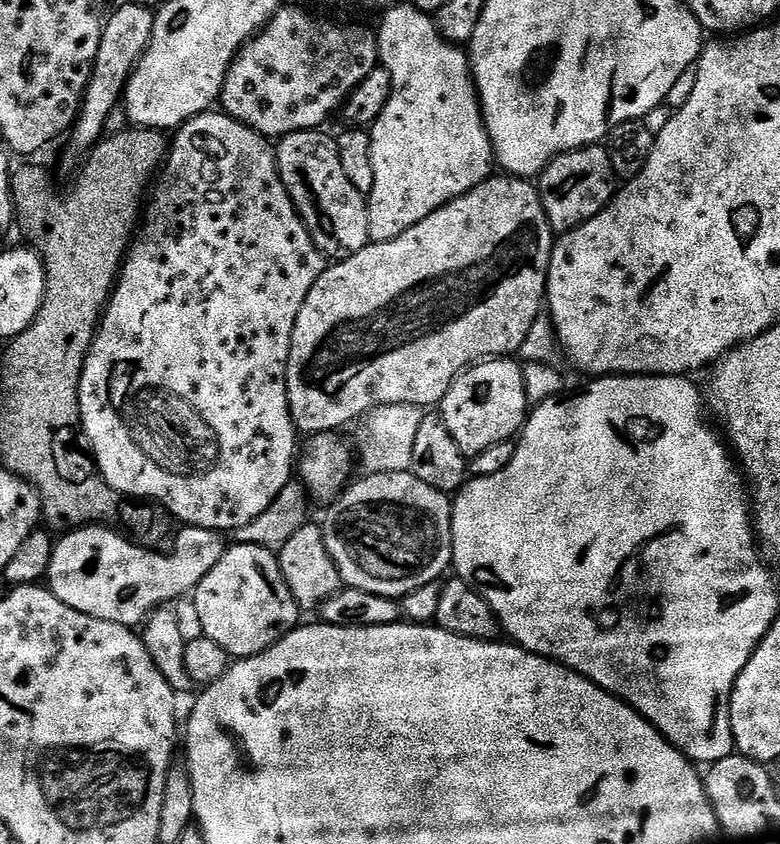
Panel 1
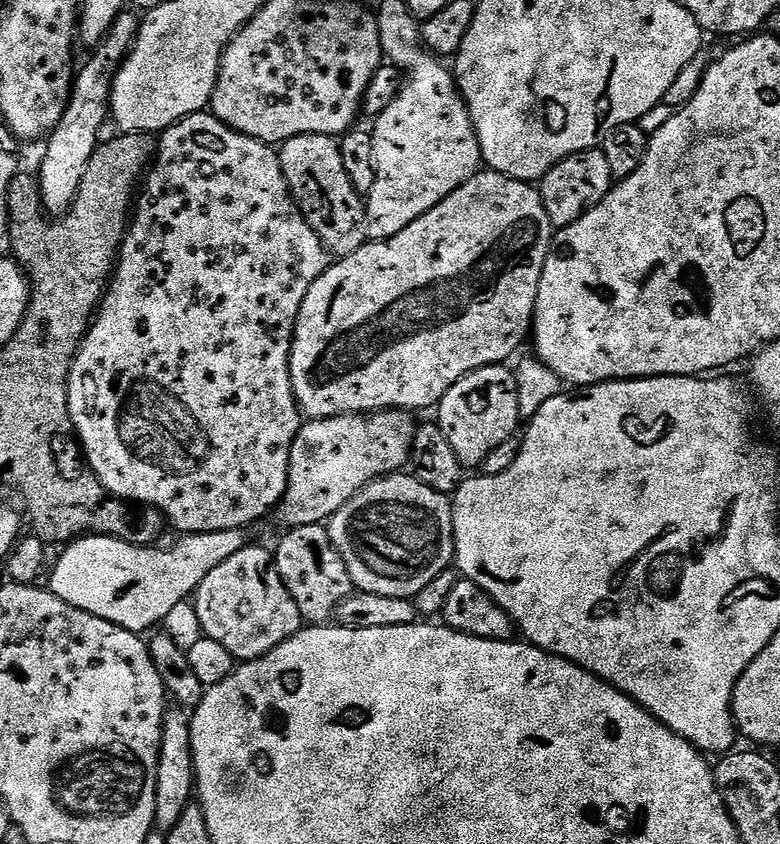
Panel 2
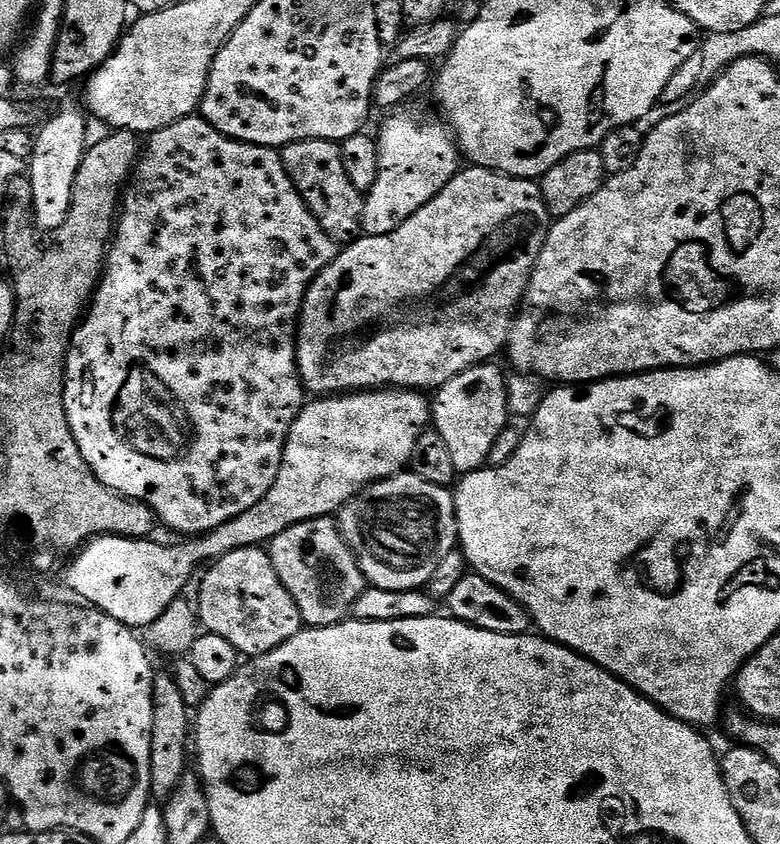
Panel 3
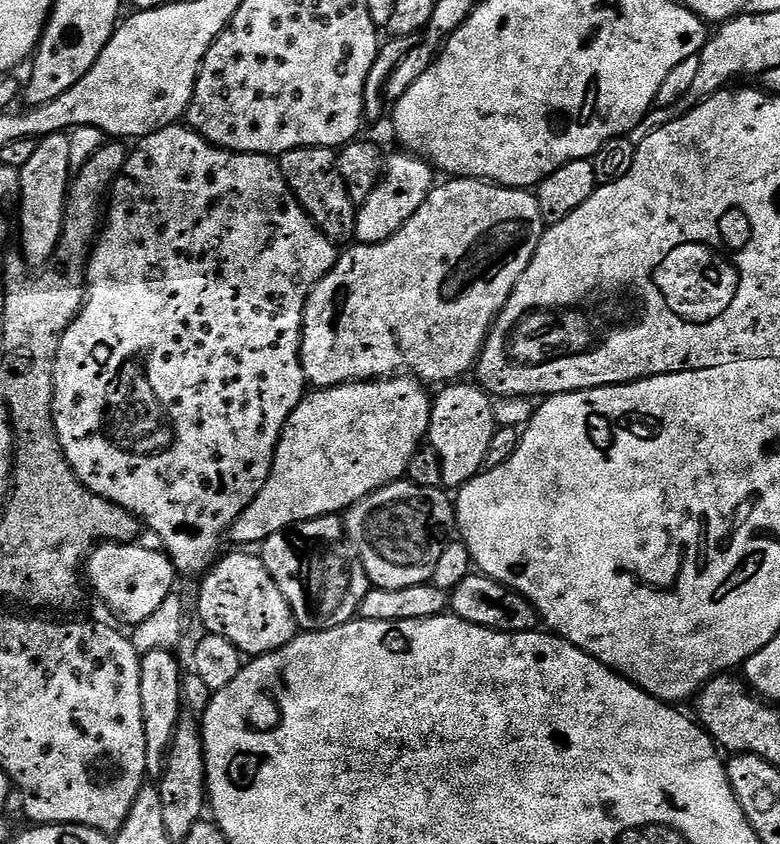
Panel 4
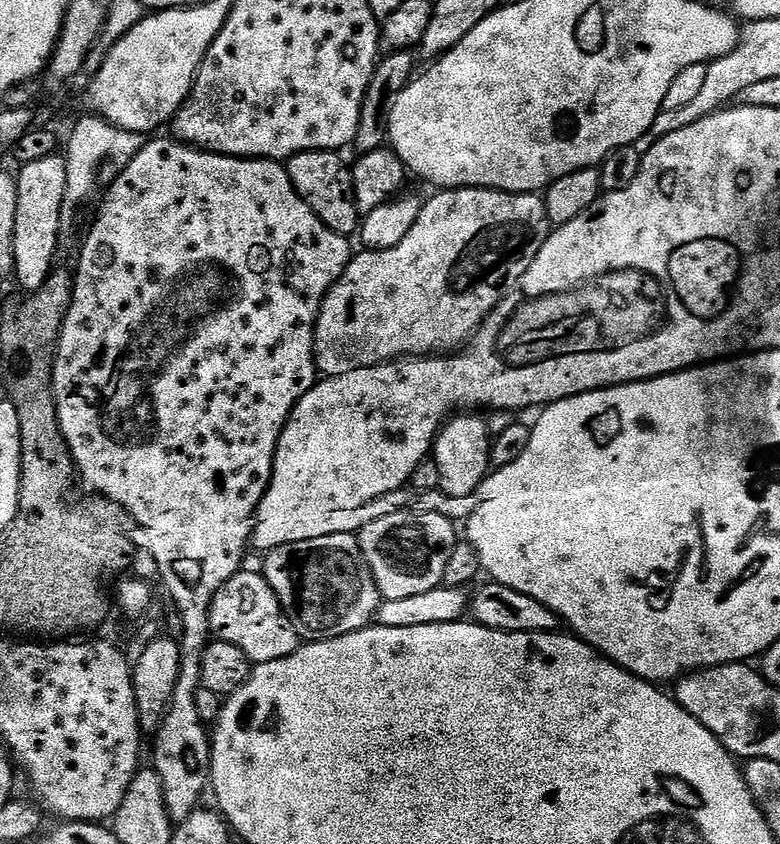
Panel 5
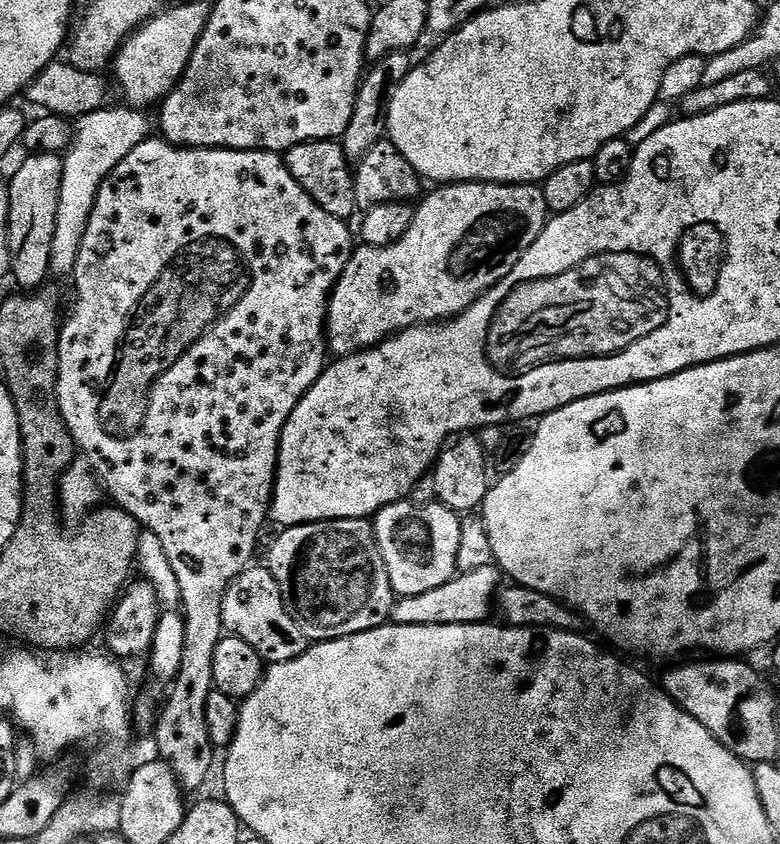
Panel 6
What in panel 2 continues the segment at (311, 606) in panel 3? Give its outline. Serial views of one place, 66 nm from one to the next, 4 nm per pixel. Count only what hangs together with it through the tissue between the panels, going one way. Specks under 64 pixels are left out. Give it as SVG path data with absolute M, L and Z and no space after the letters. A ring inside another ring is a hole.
M324 524L293 528L285 533L276 552L274 548L275 570L290 598L294 598L301 621L312 626L327 625L335 617L338 605L354 591L352 576L348 573L349 561L334 547Z

